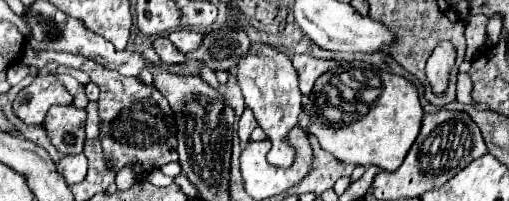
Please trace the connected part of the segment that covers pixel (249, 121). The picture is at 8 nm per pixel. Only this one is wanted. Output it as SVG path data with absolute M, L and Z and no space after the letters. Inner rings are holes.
M245 108L243 116L241 116L241 120L239 120L239 130L237 130L237 134L239 134L239 138L241 138L243 144L249 142L249 136L251 136L251 132L253 132L255 126L257 126L257 124L255 124L255 116L251 116L251 110Z

